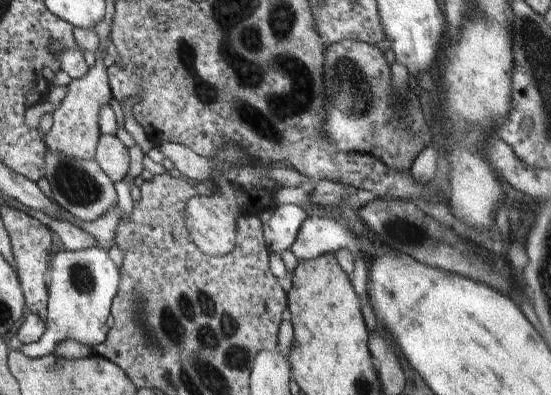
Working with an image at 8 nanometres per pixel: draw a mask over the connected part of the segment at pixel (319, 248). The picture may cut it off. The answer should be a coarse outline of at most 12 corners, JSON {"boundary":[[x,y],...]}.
{"boundary":[[306,218],[290,246],[298,260],[340,248],[354,254],[352,290],[366,328],[378,330],[368,300],[366,266],[350,228]]}

